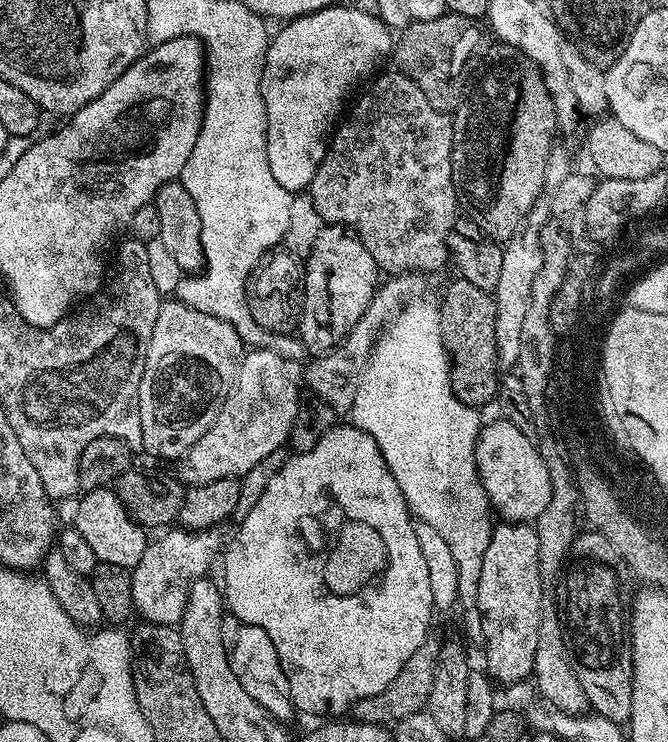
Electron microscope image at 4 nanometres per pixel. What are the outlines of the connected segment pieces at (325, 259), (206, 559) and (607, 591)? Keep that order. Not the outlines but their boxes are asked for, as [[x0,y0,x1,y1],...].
[[298,226,382,354],[130,528,222,626],[554,530,634,725]]

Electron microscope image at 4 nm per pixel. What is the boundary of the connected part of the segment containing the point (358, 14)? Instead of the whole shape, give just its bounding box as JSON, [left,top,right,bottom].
[260,2,394,194]

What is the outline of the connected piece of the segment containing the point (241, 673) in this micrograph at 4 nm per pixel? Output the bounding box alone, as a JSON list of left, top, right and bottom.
[222,614,294,722]

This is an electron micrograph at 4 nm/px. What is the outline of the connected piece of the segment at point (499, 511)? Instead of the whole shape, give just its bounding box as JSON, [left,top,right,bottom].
[476,418,552,522]

